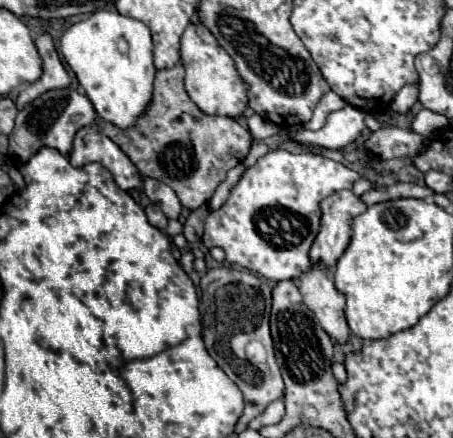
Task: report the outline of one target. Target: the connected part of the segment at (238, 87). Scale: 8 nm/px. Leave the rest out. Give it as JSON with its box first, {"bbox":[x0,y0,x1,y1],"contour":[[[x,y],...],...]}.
{"bbox":[181,23,247,118],"contour":[[[201,23],[195,28],[187,28],[181,38],[181,60],[185,66],[185,90],[189,98],[209,116],[229,116],[241,118],[247,108],[247,88],[235,70],[233,58],[217,44],[215,36]]]}

